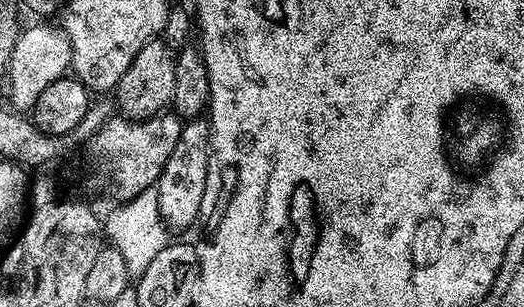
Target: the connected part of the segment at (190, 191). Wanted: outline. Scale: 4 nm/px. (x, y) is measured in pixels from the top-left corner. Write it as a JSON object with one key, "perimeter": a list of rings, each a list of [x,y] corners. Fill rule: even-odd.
{"perimeter":[[[206,118],[188,120],[181,129],[179,142],[175,145],[155,188],[158,195],[160,213],[170,230],[187,229],[198,222],[198,211],[202,205],[206,189],[206,169],[209,164],[210,127]]]}

